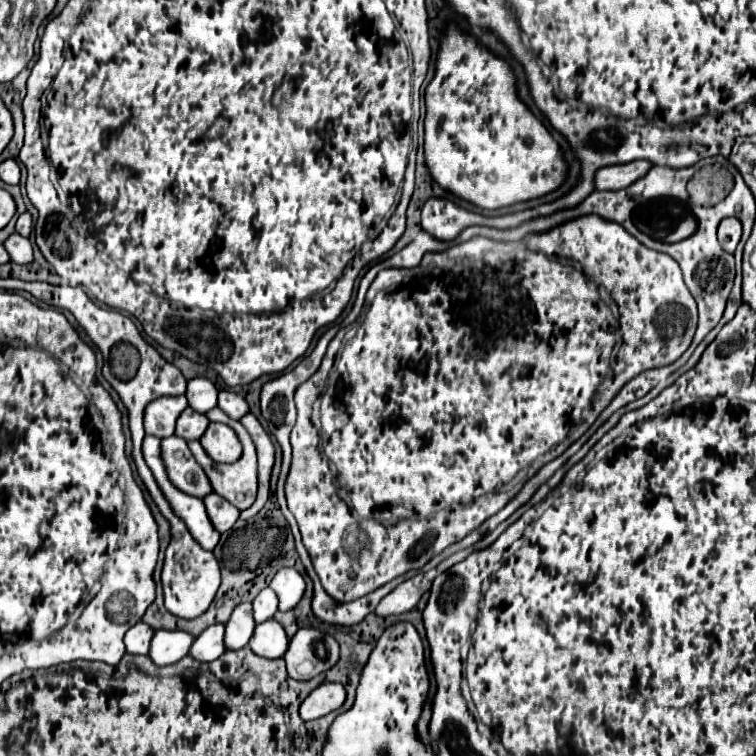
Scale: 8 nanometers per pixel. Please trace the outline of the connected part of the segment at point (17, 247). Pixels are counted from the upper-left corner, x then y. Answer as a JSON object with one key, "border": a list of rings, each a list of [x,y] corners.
{"border":[[[13,233],[7,241],[5,241],[5,249],[11,255],[13,263],[21,263],[27,265],[33,261],[33,245],[29,239],[21,237],[19,233]]]}

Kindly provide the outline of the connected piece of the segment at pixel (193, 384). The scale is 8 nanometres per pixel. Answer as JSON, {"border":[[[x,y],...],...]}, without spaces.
{"border":[[[195,377],[189,381],[185,395],[187,395],[189,405],[195,411],[207,413],[209,409],[217,407],[217,393],[219,393],[219,389],[213,385],[213,381],[209,381],[205,377]]]}

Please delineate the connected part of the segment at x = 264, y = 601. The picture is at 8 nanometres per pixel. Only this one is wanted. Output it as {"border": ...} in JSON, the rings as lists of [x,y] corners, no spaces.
{"border":[[[267,587],[253,601],[253,617],[257,623],[263,623],[271,619],[275,613],[277,613],[277,595],[273,593],[273,589]]]}

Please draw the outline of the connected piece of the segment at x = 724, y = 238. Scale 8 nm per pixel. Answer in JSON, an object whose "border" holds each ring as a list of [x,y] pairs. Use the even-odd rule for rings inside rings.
{"border":[[[727,217],[719,225],[719,243],[725,251],[733,253],[741,239],[741,221],[737,217]]]}

